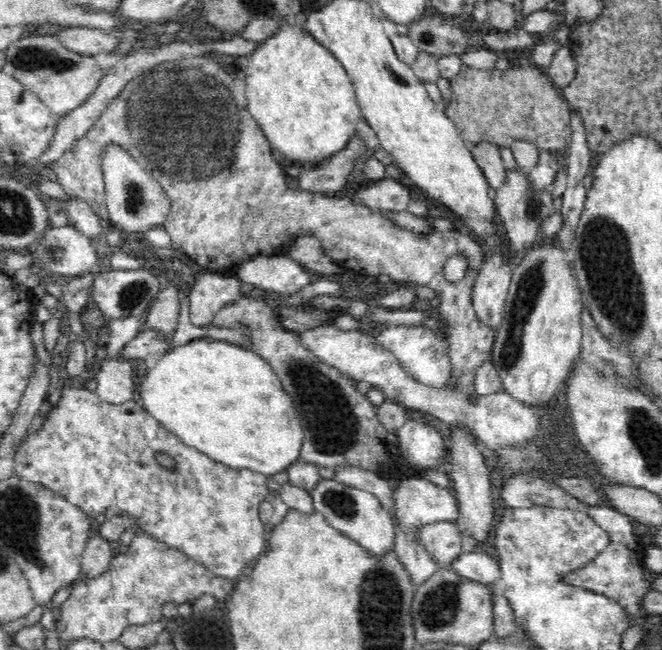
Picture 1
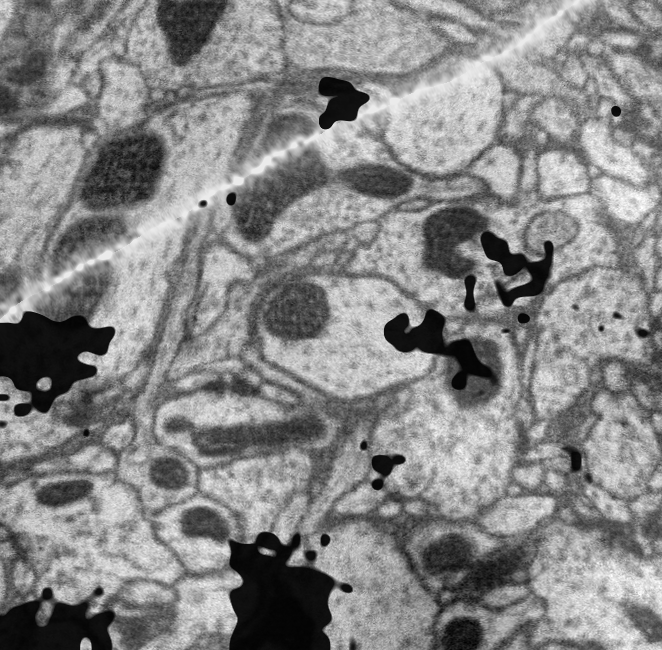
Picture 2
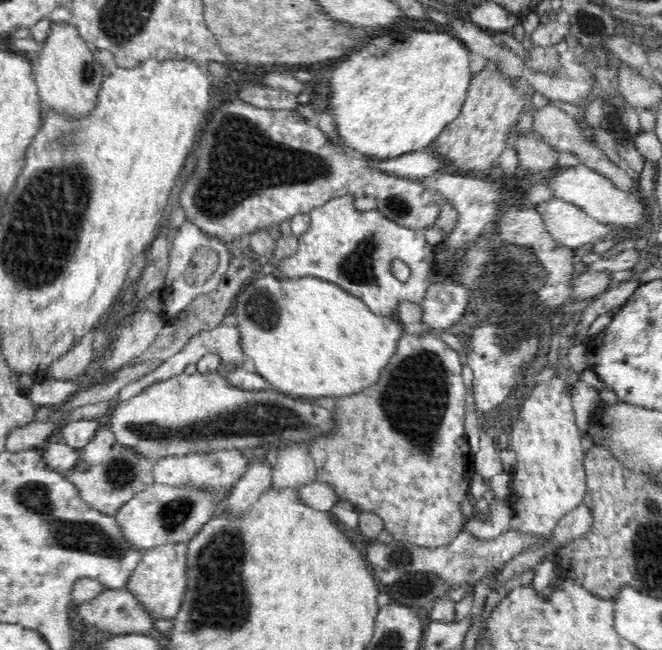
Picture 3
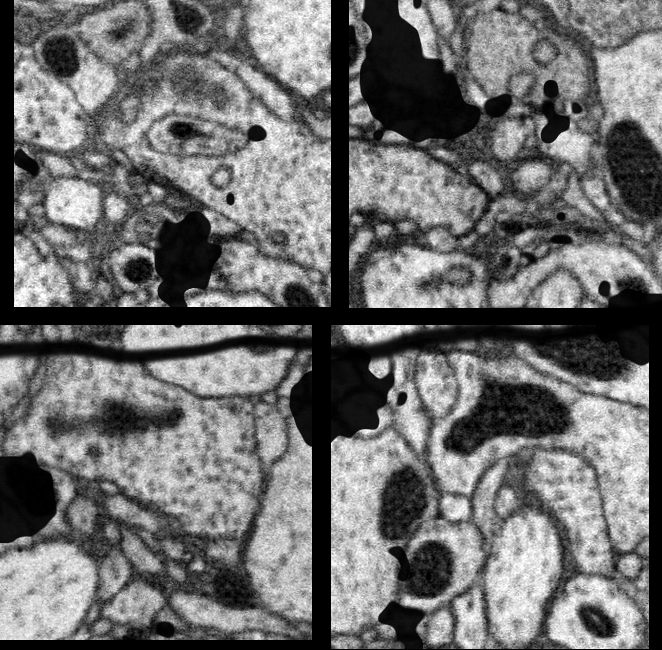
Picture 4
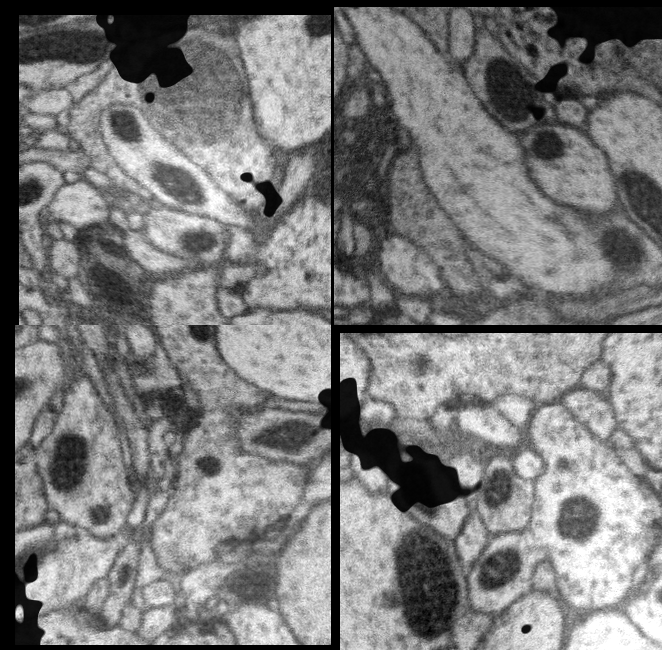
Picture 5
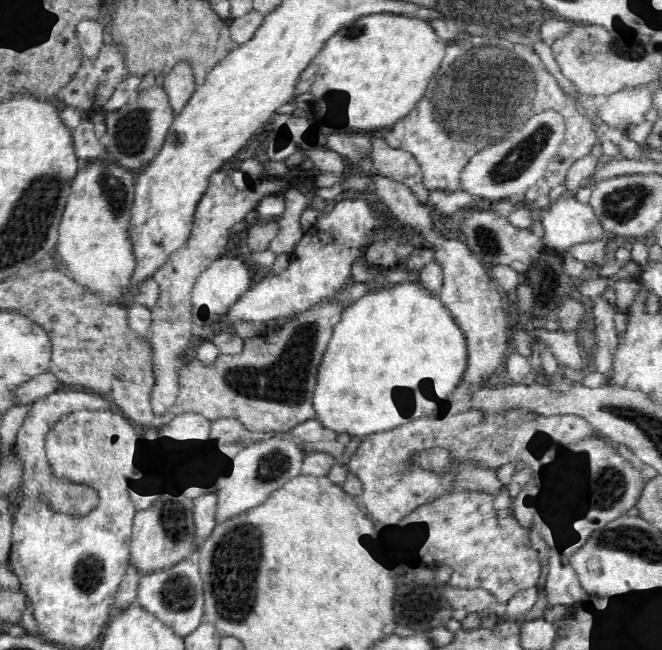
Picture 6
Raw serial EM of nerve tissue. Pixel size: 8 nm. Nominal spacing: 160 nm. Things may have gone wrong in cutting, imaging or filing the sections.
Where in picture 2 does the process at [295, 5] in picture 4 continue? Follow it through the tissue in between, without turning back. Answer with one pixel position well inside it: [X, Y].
[446, 118]

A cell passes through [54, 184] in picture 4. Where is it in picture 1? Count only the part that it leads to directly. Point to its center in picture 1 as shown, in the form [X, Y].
[66, 251]

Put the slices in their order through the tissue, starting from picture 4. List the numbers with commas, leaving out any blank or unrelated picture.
4, 1, 6, 5, 3, 2

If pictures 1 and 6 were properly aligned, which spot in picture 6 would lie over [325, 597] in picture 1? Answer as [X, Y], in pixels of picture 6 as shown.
[292, 534]

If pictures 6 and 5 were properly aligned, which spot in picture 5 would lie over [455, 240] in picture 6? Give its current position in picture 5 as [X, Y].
[211, 257]

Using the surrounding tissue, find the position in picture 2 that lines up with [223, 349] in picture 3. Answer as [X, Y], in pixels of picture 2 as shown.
[267, 350]

